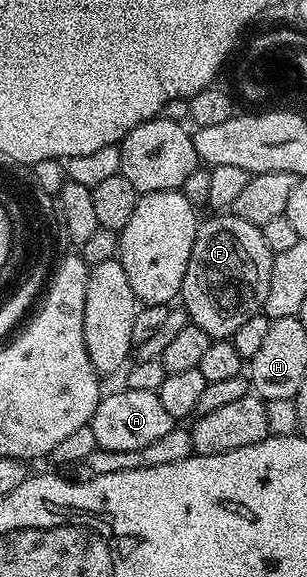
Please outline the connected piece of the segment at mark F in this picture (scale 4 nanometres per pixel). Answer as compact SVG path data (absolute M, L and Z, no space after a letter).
M219 212L206 222L200 221L199 231L195 233L193 240L193 252L189 256L189 268L185 268L185 280L181 291L181 306L186 310L190 325L201 328L201 332L205 332L212 340L227 340L237 332L237 328L241 328L241 324L245 324L245 320L249 320L252 316L260 313L265 304L265 296L269 296L269 276L273 272L273 255L269 244L265 244L265 236L262 229L253 224L249 224L249 220L241 220L241 216L230 212Z

